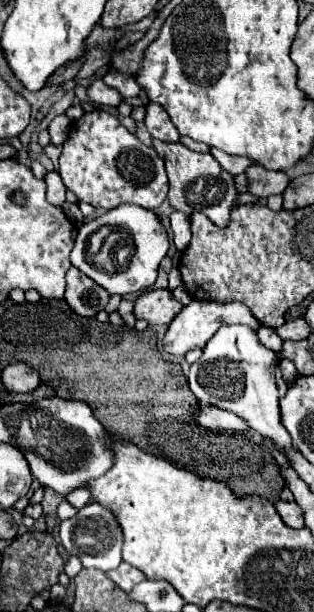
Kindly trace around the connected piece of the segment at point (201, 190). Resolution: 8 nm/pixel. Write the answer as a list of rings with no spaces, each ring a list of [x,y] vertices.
[[[153,139],[153,149],[165,161],[167,177],[169,177],[169,203],[173,209],[181,213],[203,213],[217,227],[225,227],[229,223],[229,211],[235,207],[235,185],[233,177],[221,169],[221,165],[213,159],[211,153],[195,153],[181,143],[167,143]]]

